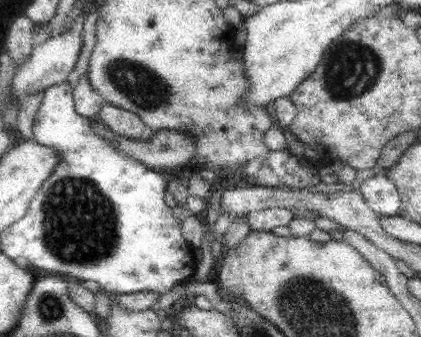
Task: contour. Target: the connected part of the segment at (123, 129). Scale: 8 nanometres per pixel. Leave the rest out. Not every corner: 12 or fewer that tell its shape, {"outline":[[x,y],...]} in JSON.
{"outline":[[109,103],[96,119],[116,135],[140,141],[154,130],[137,114]]}

